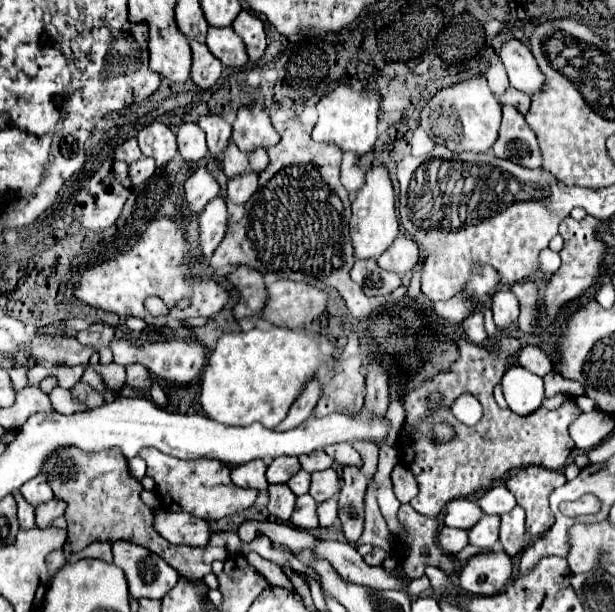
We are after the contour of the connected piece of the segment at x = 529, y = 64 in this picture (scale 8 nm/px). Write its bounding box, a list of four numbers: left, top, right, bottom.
[501,40,545,96]

